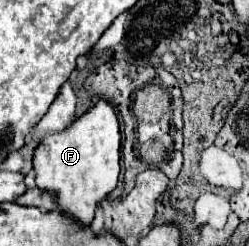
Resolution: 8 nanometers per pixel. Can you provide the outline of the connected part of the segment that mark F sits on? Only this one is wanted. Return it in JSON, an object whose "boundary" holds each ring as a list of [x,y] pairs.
{"boundary":[[[101,99],[83,117],[75,119],[65,131],[47,135],[35,149],[33,167],[37,175],[37,187],[55,195],[57,211],[63,211],[73,221],[79,221],[81,227],[89,227],[95,209],[117,185],[121,169],[119,147],[121,133],[115,109],[105,99]]]}

